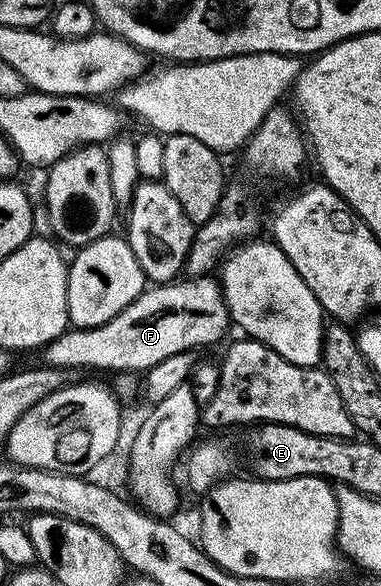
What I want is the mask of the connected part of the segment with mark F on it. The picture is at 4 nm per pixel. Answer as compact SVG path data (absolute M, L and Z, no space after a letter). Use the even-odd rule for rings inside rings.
M185 277L163 284L152 284L144 289L118 316L114 316L106 324L95 326L89 330L69 328L58 335L55 340L43 347L42 358L45 366L61 366L64 370L112 370L111 372L146 372L158 360L166 360L166 356L178 356L196 352L199 346L212 346L230 327L228 305L224 303L224 291L215 277Z

